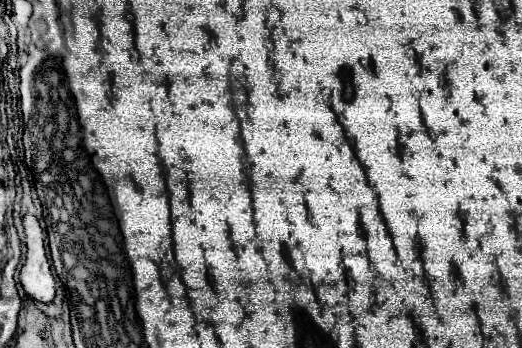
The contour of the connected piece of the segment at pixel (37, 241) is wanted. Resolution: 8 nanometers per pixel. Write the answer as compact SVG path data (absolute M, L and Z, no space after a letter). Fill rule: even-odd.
M31 213L23 217L23 229L27 253L19 273L19 281L31 299L49 303L55 297L55 279L51 275L51 267L43 245L43 229Z

